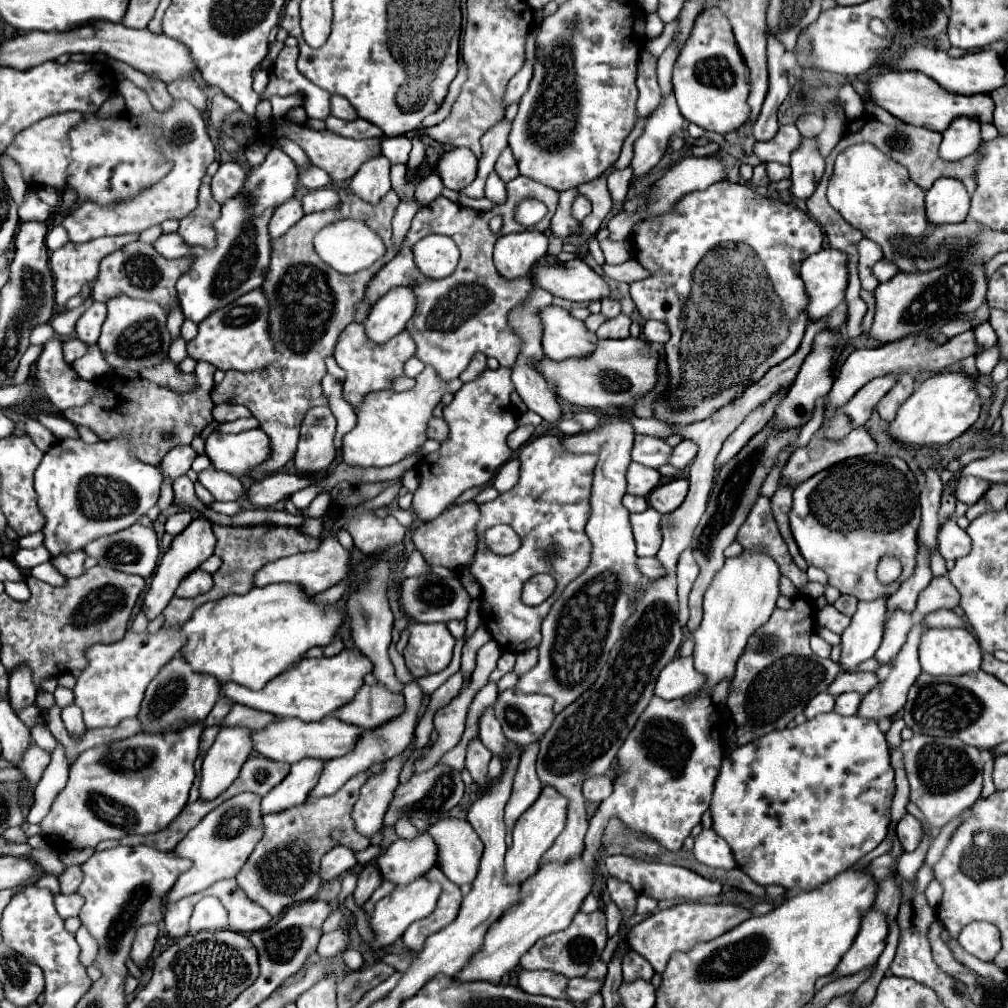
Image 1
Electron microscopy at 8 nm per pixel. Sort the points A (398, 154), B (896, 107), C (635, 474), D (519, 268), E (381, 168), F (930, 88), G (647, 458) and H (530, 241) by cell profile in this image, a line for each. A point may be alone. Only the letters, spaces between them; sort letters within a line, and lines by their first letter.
A
B F
C
D H
E
G

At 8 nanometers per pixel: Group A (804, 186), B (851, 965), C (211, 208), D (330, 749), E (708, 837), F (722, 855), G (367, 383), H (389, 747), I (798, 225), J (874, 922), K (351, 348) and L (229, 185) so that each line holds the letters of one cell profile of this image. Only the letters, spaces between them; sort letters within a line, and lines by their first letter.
A
B J
C
D
E F
G K
H
I
L

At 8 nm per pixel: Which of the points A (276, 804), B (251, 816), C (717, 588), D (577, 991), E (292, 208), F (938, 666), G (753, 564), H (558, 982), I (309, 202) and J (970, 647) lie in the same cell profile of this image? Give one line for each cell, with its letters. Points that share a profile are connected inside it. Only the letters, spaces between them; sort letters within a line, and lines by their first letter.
A
B
C G
D
E
F J
H
I

